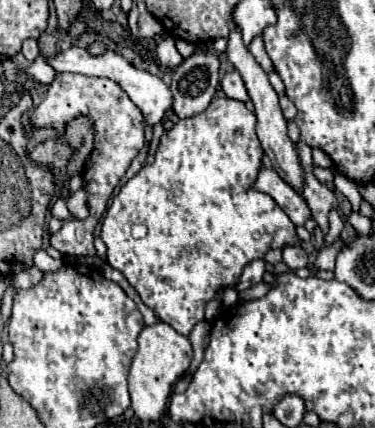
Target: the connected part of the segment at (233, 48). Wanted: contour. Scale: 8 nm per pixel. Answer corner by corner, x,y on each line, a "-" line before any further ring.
233,29
231,35
229,35
229,41
227,41
227,59
235,65
235,69
241,73
243,81
245,81
245,87
249,91
249,97
255,105
255,115
257,115
257,137
261,141
261,147
265,149
267,155
275,155
275,163
273,163
273,169
277,171
277,175
287,183
291,185
297,193
303,191
303,167
299,163
299,155
293,147
293,143
289,141
287,137
287,121
283,119
281,115
281,109
279,109
279,97
277,93
273,91
273,87
269,85
269,79
267,79
267,73
263,69
259,69
257,61
251,57
251,53
247,53
247,47
243,45
243,39
239,37
239,31

